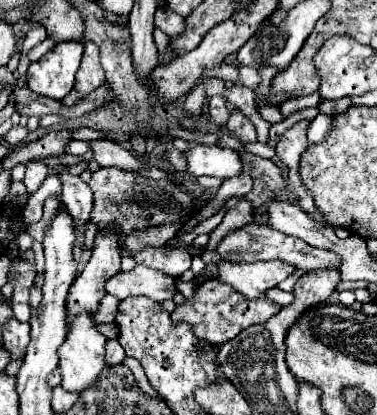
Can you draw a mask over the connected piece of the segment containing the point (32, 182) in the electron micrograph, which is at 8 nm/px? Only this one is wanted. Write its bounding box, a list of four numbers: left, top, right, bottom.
[23,160,49,194]

